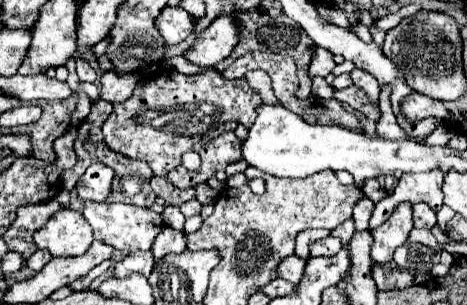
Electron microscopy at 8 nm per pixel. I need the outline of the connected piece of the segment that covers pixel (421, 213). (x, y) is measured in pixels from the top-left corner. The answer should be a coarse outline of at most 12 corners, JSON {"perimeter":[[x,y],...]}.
{"perimeter":[[424,202],[414,204],[415,228],[432,229],[436,213]]}

